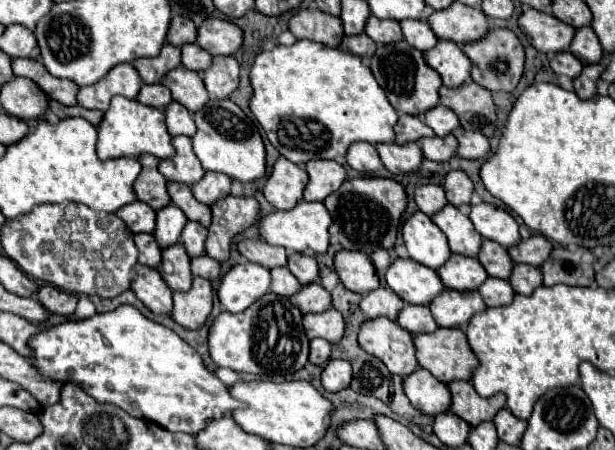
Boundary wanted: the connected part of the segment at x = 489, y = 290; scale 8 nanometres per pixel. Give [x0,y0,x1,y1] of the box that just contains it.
[479,278,515,306]

